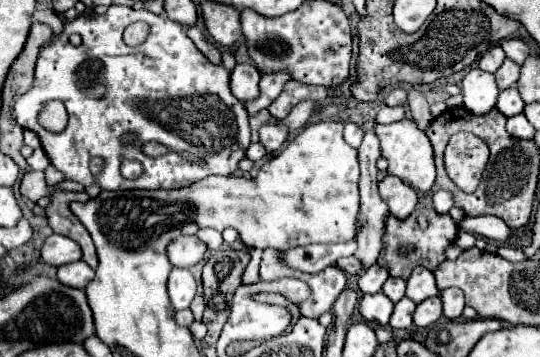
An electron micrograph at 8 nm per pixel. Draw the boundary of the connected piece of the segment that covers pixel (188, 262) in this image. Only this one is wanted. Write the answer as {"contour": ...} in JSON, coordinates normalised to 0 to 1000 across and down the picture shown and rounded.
{"contour":[[[331,661],[309,689],[309,723],[328,751],[354,751],[380,723],[383,689],[365,661]]]}

